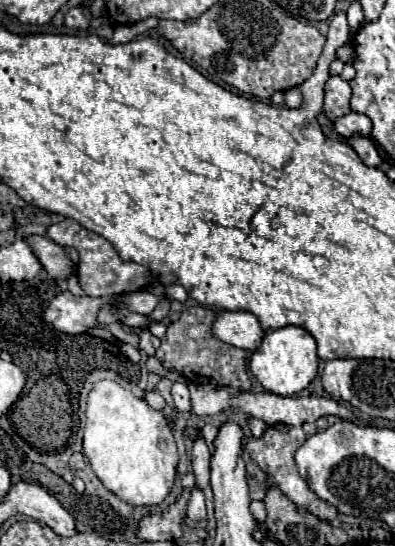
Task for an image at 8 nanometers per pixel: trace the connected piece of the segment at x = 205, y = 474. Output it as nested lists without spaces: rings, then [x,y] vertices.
[[[199,434],[193,442],[193,450],[191,450],[191,462],[193,462],[193,472],[197,478],[199,488],[203,490],[209,484],[209,470],[207,470],[207,462],[211,460],[211,452],[205,444],[205,438]]]

